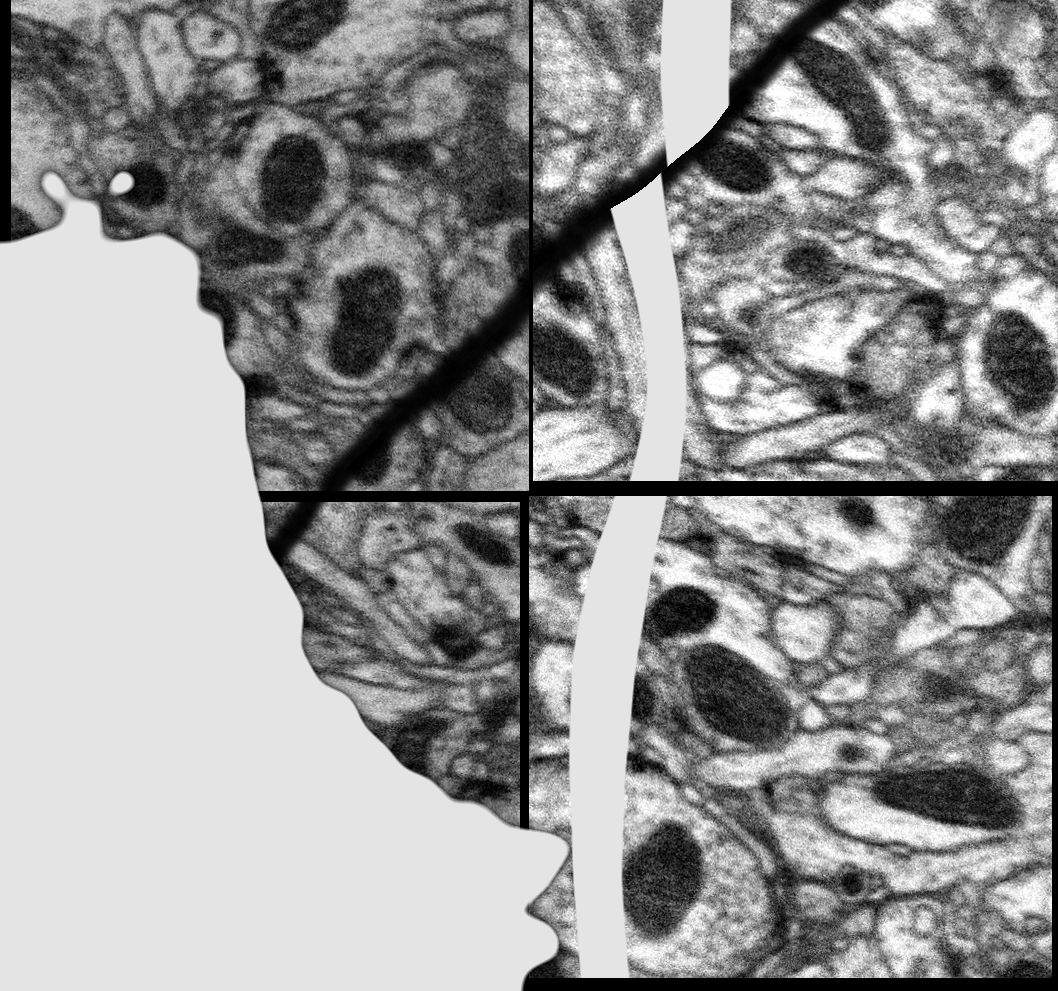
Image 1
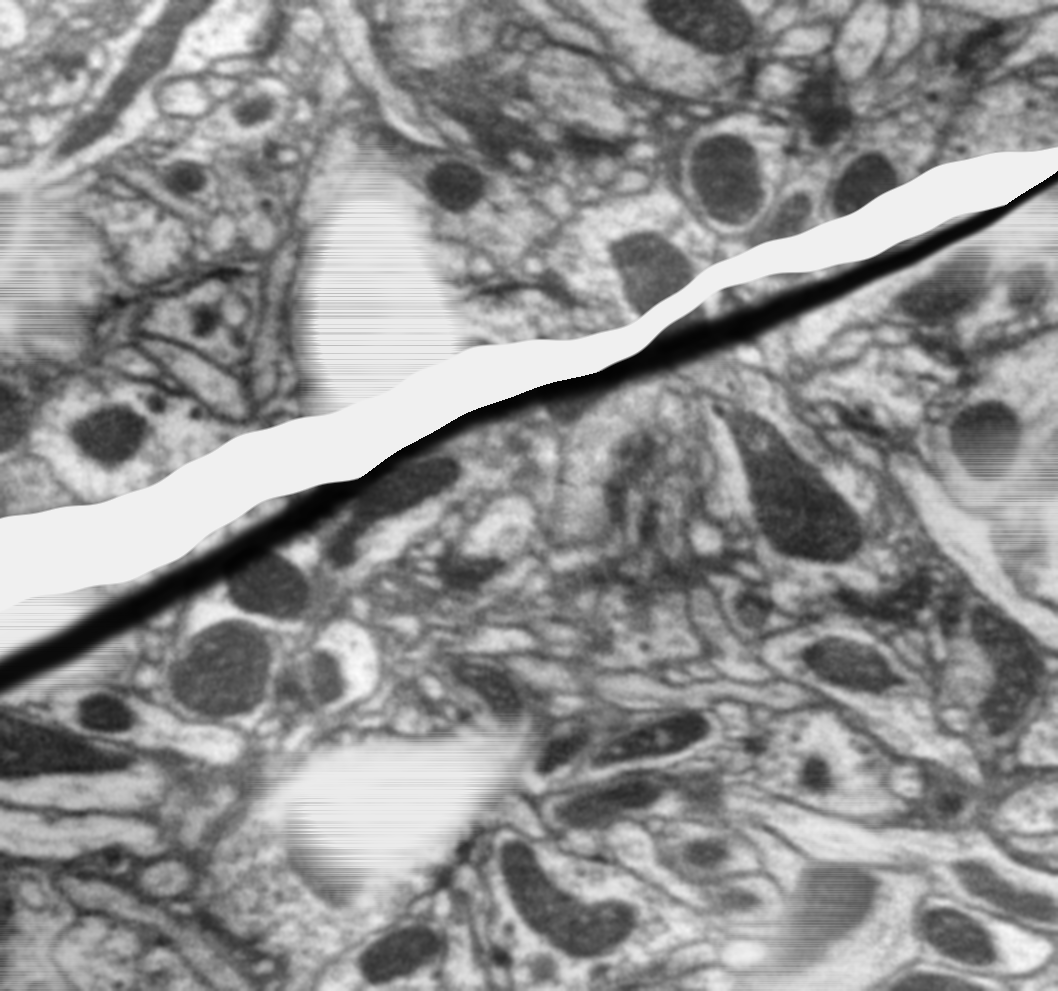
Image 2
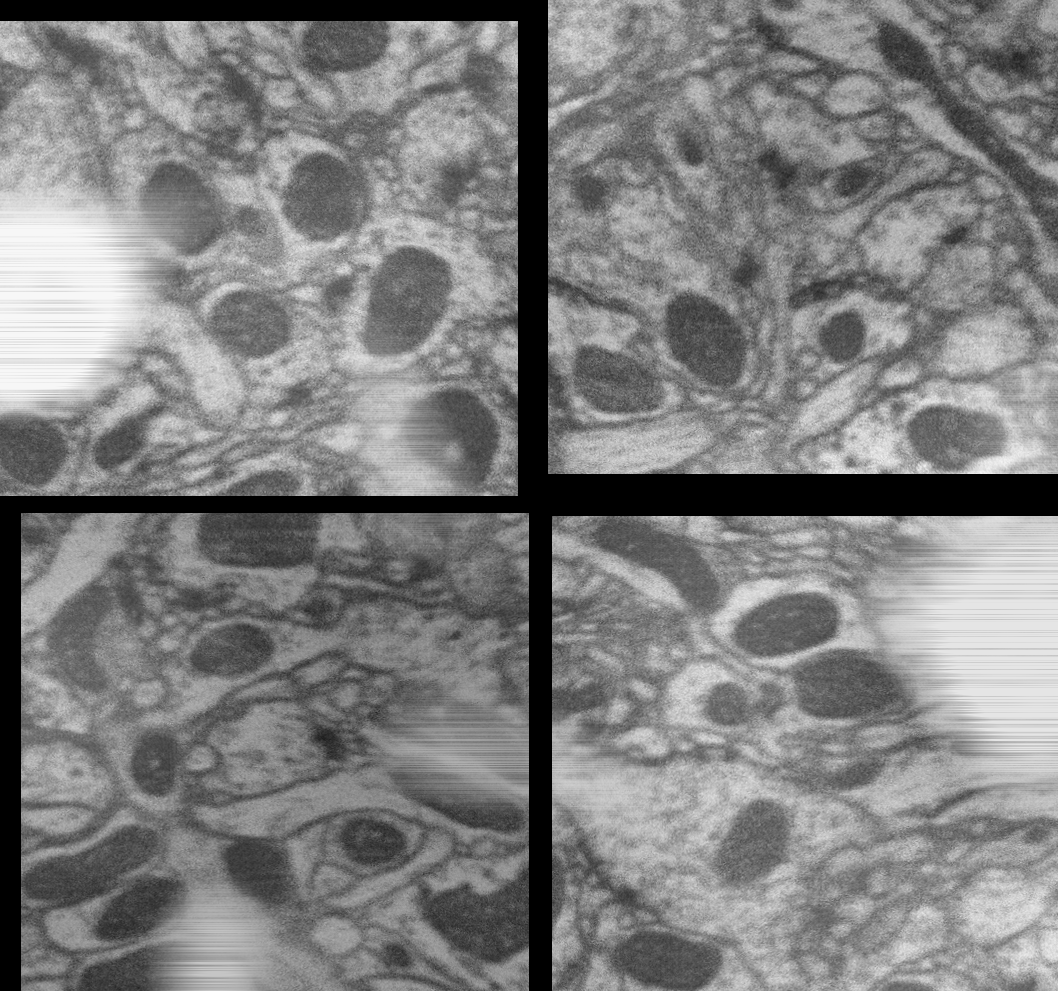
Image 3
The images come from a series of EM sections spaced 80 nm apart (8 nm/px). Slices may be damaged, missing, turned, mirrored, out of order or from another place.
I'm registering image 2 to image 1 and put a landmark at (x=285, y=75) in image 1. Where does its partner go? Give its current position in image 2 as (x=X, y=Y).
(x=738, y=80)

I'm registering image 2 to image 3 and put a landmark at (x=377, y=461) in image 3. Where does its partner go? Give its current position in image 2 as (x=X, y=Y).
(x=659, y=381)

